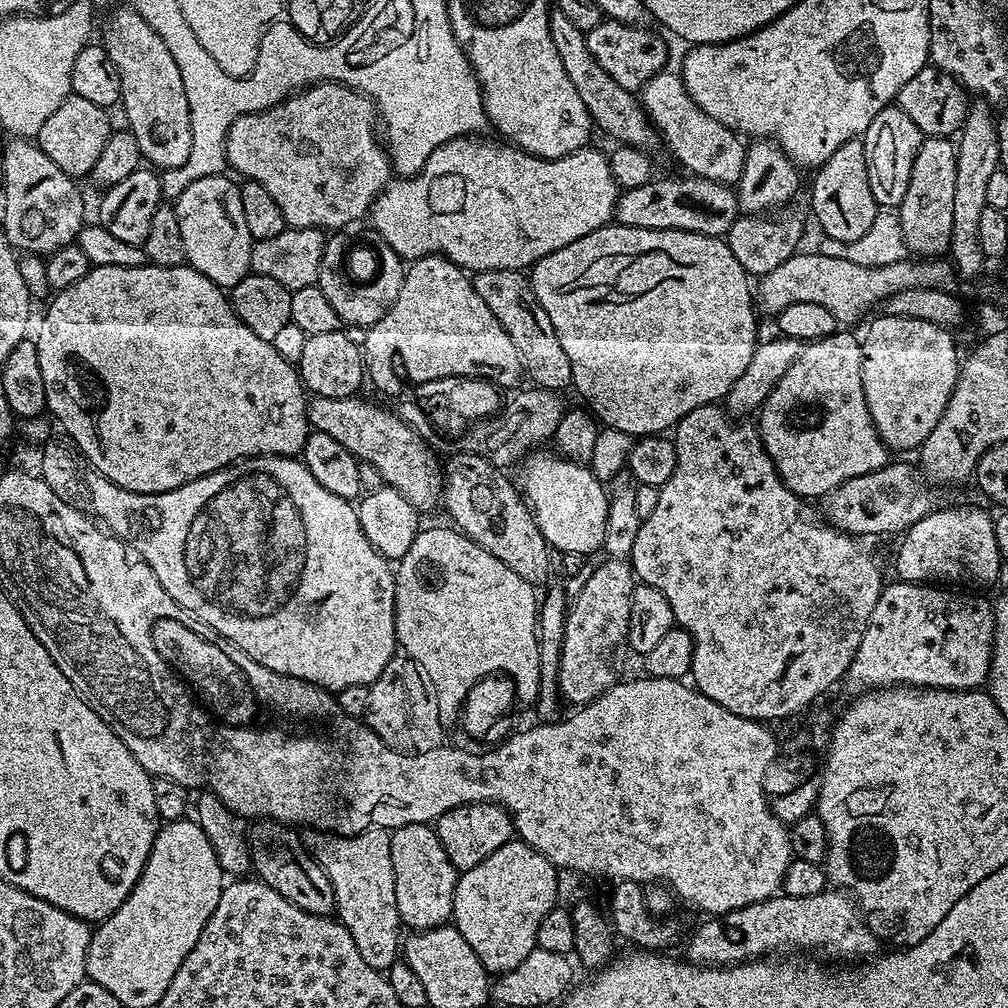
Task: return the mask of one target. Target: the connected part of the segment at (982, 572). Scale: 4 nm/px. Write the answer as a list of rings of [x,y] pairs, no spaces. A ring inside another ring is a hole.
[[[934,510],[926,518],[914,522],[914,526],[903,533],[901,540],[904,541],[896,552],[896,572],[901,581],[963,586],[968,590],[984,590],[987,584],[996,584],[1002,557],[994,539],[994,526],[989,513]]]

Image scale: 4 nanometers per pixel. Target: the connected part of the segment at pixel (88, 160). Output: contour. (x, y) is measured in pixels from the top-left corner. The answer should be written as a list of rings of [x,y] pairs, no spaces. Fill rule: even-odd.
[[[70,95],[46,118],[42,130],[34,138],[40,149],[62,170],[67,176],[73,178],[87,177],[94,170],[98,162],[98,154],[102,154],[102,146],[106,146],[109,136],[114,131],[114,125],[108,121],[109,113],[103,108],[94,106],[94,102],[89,102],[87,98],[78,95]]]

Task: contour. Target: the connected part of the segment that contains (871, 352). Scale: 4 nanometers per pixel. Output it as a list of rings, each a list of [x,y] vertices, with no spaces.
[[[877,315],[878,318],[868,328],[868,333],[862,336],[860,349],[862,350],[862,386],[866,394],[866,406],[870,410],[870,418],[874,422],[876,432],[882,438],[884,445],[893,453],[908,452],[919,449],[924,443],[924,439],[930,434],[930,430],[934,430],[934,426],[938,426],[938,418],[942,418],[942,414],[946,410],[946,402],[950,398],[950,394],[956,385],[956,377],[960,375],[961,357],[956,357],[956,344],[952,341],[953,333],[949,329],[941,328],[939,324],[934,322],[922,322],[918,318],[898,318],[897,316]]]

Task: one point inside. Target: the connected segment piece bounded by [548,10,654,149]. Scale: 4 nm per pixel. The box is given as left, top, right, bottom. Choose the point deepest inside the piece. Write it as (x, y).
(618, 113)

